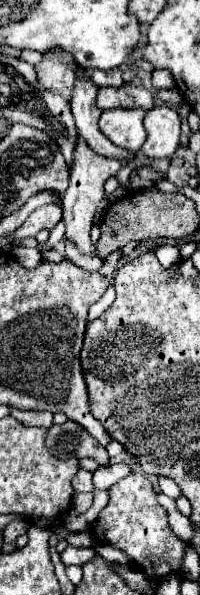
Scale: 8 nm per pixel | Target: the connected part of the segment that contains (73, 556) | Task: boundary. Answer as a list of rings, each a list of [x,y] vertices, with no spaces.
[[[68,545],[60,557],[66,565],[86,565],[88,561],[92,561],[92,557],[96,555],[96,551],[92,547],[72,547]]]

